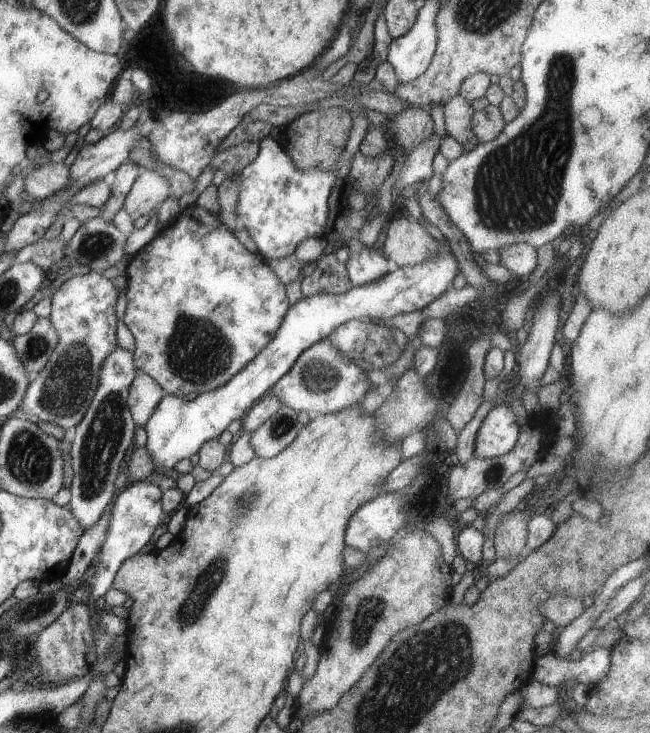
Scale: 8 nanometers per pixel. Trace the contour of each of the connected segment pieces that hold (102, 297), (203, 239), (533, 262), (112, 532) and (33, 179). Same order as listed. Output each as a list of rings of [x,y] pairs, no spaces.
[[[77,269],[77,273],[79,275],[68,278],[62,286],[56,287],[56,293],[52,296],[52,313],[49,320],[52,328],[56,328],[58,332],[58,343],[52,350],[46,367],[32,377],[21,403],[22,410],[37,417],[37,422],[49,422],[64,430],[76,427],[83,420],[98,390],[100,370],[110,354],[118,348],[116,332],[119,320],[115,307],[119,291],[114,284],[114,279],[108,280],[102,273],[93,271]]]
[[[192,205],[133,256],[126,268],[126,314],[122,323],[135,339],[136,369],[152,376],[167,394],[184,397],[224,386],[255,360],[276,336],[290,308],[286,286],[258,253],[252,254],[226,230],[219,216]]]
[[[518,243],[500,248],[500,266],[516,274],[517,278],[526,279],[538,265],[537,249],[527,243]]]
[[[142,480],[133,482],[130,488],[125,488],[120,492],[115,502],[111,502],[112,514],[108,520],[108,532],[104,536],[100,554],[96,556],[97,560],[92,564],[95,570],[92,580],[90,580],[91,602],[102,602],[104,594],[112,588],[120,566],[150,543],[152,534],[160,526],[160,520],[162,520],[161,496],[162,493],[158,485]]]
[[[64,161],[49,162],[45,166],[35,168],[25,178],[25,190],[34,202],[50,198],[58,192],[64,192],[72,180],[71,170],[67,169]]]

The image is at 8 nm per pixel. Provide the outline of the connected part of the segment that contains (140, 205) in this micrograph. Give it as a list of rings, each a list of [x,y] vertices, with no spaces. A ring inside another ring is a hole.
[[[143,170],[126,196],[123,208],[131,218],[148,216],[156,212],[162,202],[170,197],[170,184],[162,174]]]

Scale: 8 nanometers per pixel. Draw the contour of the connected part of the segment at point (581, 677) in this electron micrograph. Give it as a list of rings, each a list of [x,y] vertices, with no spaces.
[[[598,646],[589,654],[583,655],[582,660],[570,661],[558,658],[554,653],[537,657],[532,672],[532,680],[550,687],[559,687],[566,680],[582,683],[593,687],[604,680],[610,672],[611,650]]]

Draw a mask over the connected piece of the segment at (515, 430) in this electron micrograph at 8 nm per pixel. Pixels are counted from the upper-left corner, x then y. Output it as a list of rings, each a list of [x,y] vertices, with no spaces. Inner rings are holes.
[[[500,400],[488,412],[474,442],[474,457],[490,459],[507,454],[514,448],[520,434],[514,410]]]

